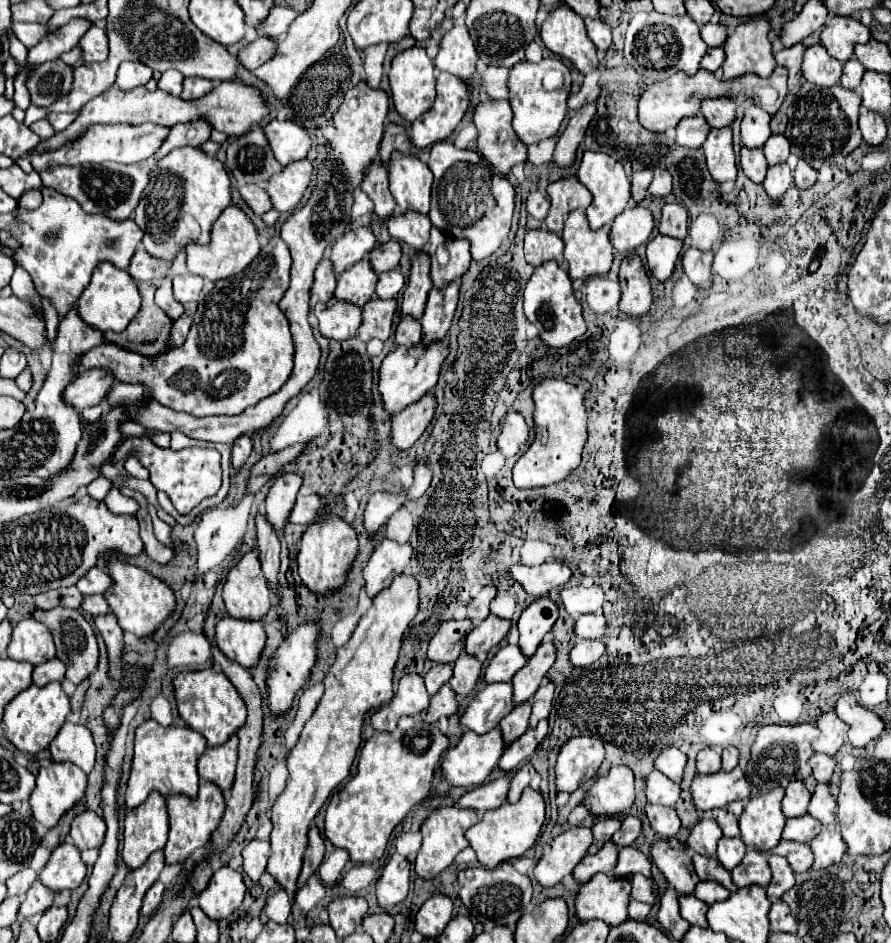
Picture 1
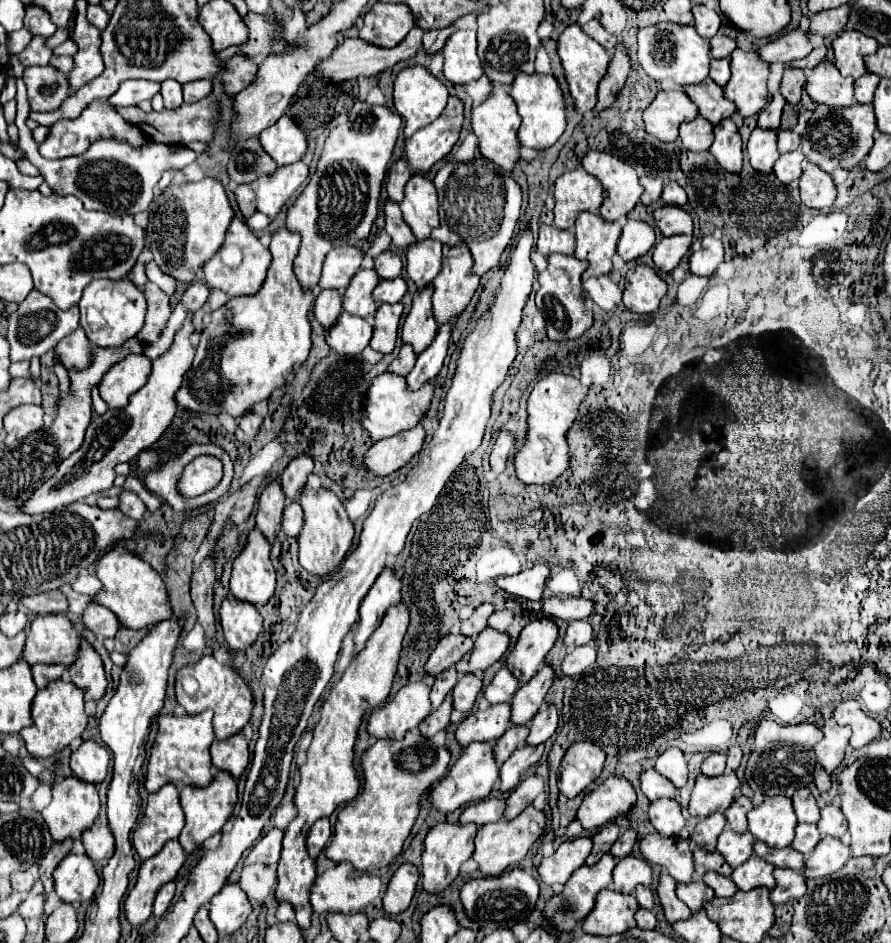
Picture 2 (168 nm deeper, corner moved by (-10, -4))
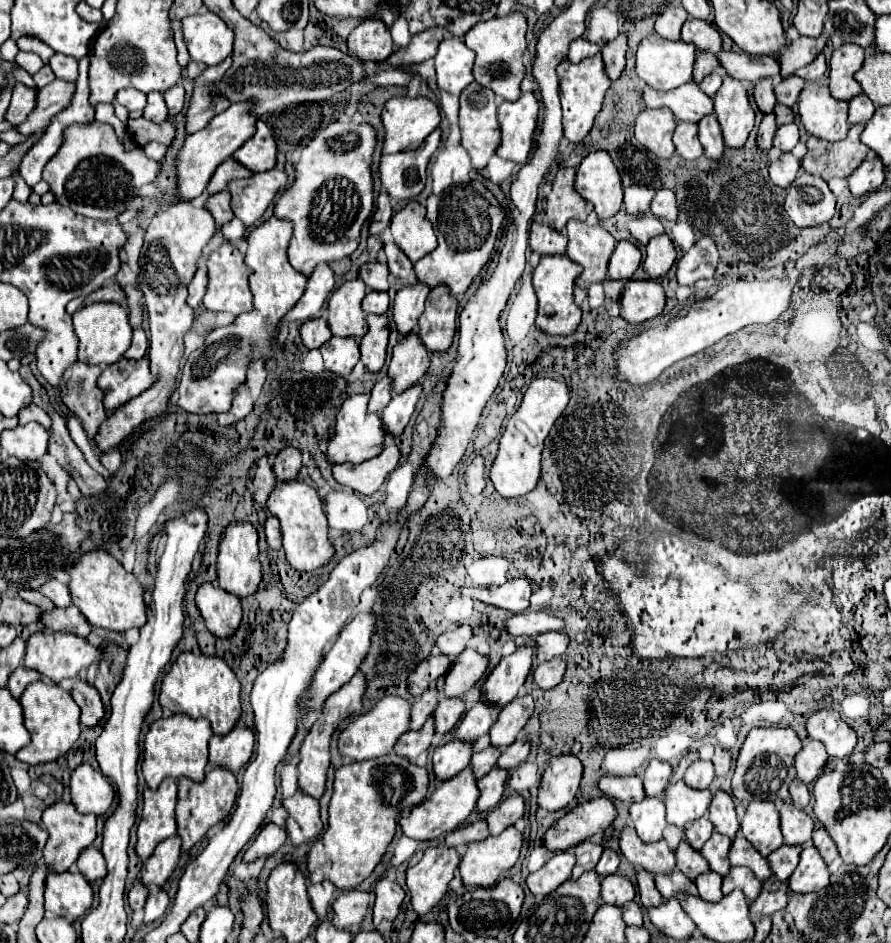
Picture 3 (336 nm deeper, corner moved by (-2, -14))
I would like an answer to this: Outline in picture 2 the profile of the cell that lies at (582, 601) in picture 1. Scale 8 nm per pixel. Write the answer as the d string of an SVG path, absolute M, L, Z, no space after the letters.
M548 597L542 601L544 617L556 617L564 621L572 619L588 619L594 611L594 603L578 597Z

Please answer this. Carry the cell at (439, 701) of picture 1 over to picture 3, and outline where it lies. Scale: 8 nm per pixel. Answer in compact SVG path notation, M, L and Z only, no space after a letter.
M434 715L428 717L428 721L424 723L422 729L418 729L418 731L408 731L408 735L404 733L404 735L398 739L394 751L396 751L398 755L410 759L410 761L416 761L416 757L430 747L432 737L434 737Z

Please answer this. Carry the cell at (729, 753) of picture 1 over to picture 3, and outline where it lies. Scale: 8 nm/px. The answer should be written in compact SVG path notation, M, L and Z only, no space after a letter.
M716 747L714 757L712 757L712 763L716 767L716 775L718 777L724 777L728 773L728 769L730 769L730 763L732 763L730 753L726 749L722 749L722 747Z

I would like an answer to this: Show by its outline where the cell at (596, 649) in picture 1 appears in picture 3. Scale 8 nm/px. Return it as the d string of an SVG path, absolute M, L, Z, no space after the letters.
M556 657L556 659L540 663L536 667L534 681L542 689L552 689L552 687L556 687L564 679L564 673L566 673L566 661L560 659L560 657Z

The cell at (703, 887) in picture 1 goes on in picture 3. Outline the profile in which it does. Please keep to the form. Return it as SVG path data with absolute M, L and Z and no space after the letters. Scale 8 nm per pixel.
M704 873L700 875L696 881L696 887L698 887L698 893L704 901L710 901L710 903L718 903L724 895L722 895L722 877L716 875L716 873Z

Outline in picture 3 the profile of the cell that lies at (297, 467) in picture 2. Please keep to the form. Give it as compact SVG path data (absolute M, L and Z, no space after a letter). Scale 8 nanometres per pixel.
M286 447L282 449L276 459L274 459L274 473L276 473L276 479L278 481L294 481L300 473L300 467L302 467L302 455L298 449L294 447Z

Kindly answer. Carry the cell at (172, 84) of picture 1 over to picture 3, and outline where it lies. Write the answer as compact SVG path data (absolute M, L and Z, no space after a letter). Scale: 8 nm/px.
M160 91L148 93L148 105L144 109L144 117L154 123L162 123L168 119L168 107L166 107L164 95Z

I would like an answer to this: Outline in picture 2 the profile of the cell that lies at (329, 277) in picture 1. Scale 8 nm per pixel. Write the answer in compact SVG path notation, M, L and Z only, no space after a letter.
M330 289L330 291L320 291L320 295L318 295L316 301L314 301L312 311L314 311L316 321L318 321L324 329L330 329L330 327L336 323L340 311L342 311L342 295L338 295L334 289Z

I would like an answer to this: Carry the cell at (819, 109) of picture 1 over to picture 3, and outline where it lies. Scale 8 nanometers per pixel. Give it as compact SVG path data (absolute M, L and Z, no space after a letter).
M852 125L848 135L840 143L824 143L824 139L808 137L808 151L802 157L802 169L812 175L820 175L824 181L832 177L848 177L868 153L868 147L860 141L864 125Z

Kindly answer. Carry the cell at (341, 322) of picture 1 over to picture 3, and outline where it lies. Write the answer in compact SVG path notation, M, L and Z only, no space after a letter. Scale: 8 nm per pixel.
M332 337L320 347L320 353L324 357L324 367L342 377L346 377L360 361L360 345L352 337Z

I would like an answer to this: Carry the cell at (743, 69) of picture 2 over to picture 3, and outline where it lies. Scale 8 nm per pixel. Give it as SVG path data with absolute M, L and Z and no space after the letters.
M730 75L724 77L724 83L720 87L720 91L714 95L714 113L718 117L718 123L722 127L722 137L724 143L728 147L742 147L746 143L748 133L754 127L754 111L750 107L750 93L748 89L742 85L742 81L732 79Z

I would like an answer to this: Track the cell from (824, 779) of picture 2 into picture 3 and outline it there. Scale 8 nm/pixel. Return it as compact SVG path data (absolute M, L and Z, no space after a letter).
M794 779L792 787L790 787L790 795L794 799L794 803L798 807L806 807L808 801L810 801L810 791L808 791L808 785L806 783L800 783L800 779Z

